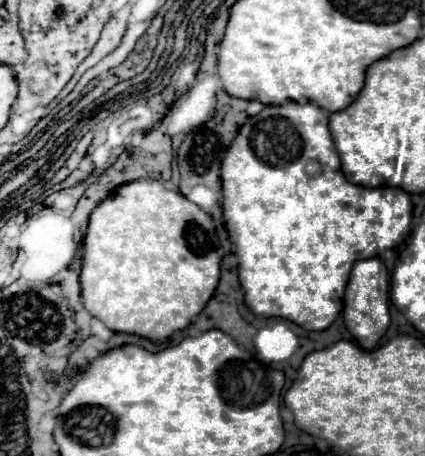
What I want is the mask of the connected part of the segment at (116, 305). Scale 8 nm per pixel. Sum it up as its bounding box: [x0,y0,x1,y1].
[80,180,220,344]

